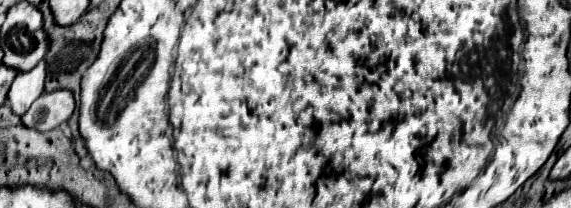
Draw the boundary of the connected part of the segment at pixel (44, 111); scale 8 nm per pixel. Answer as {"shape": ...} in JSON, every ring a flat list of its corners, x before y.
{"shape":[[58,89,40,95,40,99,32,103,28,113,22,115,22,121,24,125,34,127,38,131,50,131,64,125,72,117,74,107,74,93,68,89]]}

